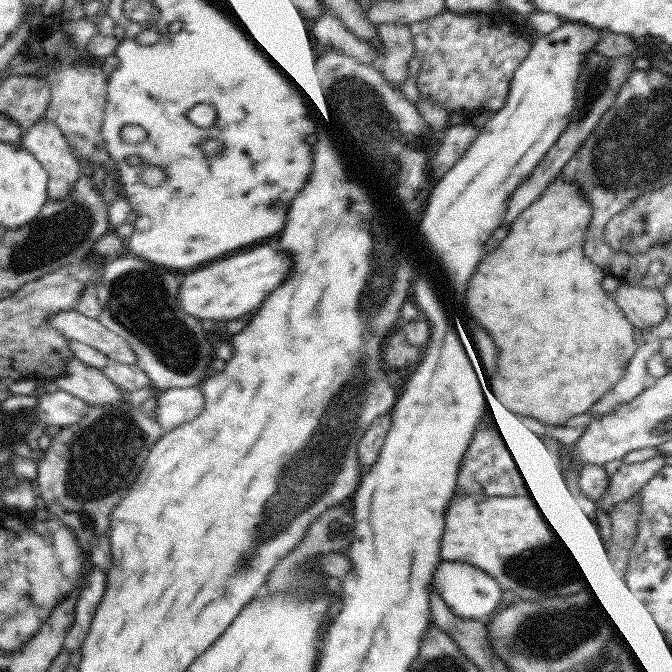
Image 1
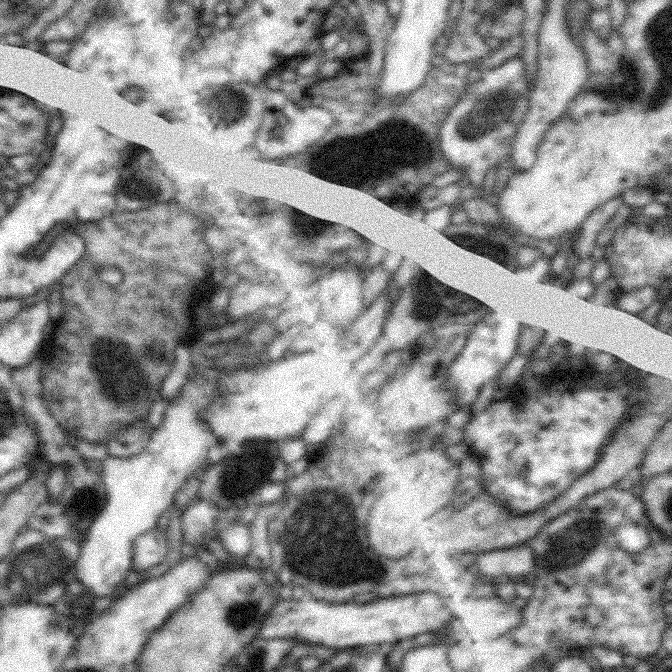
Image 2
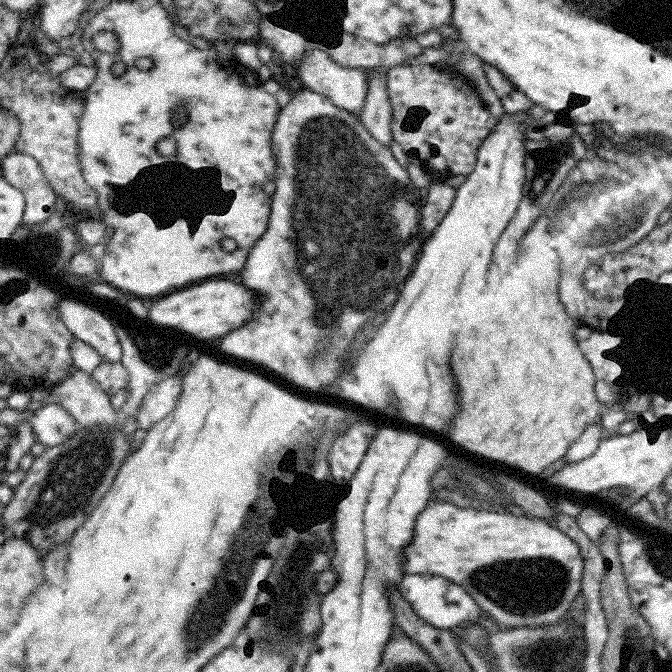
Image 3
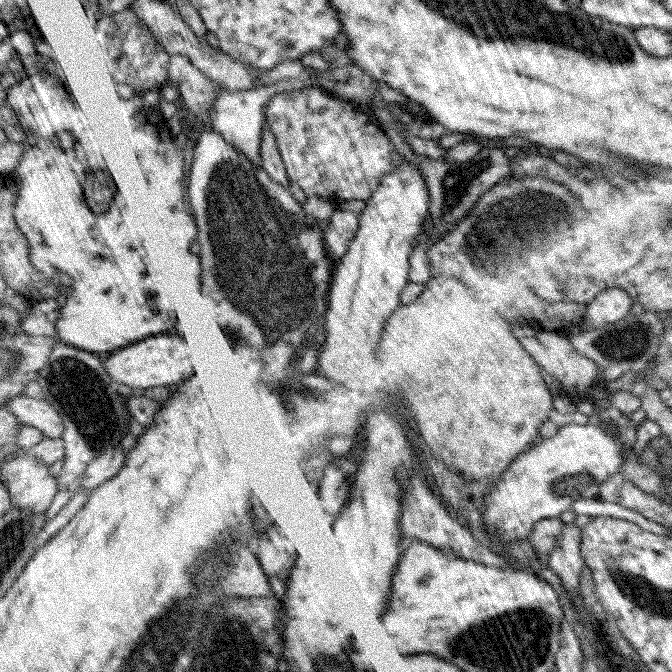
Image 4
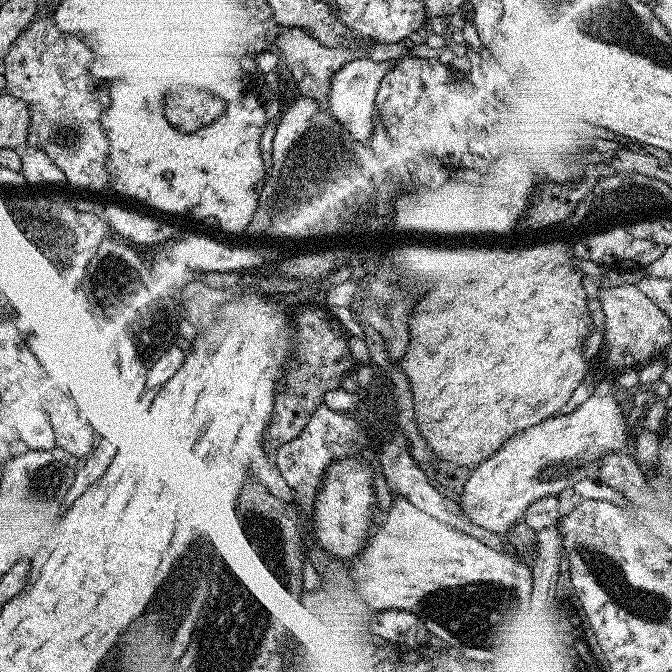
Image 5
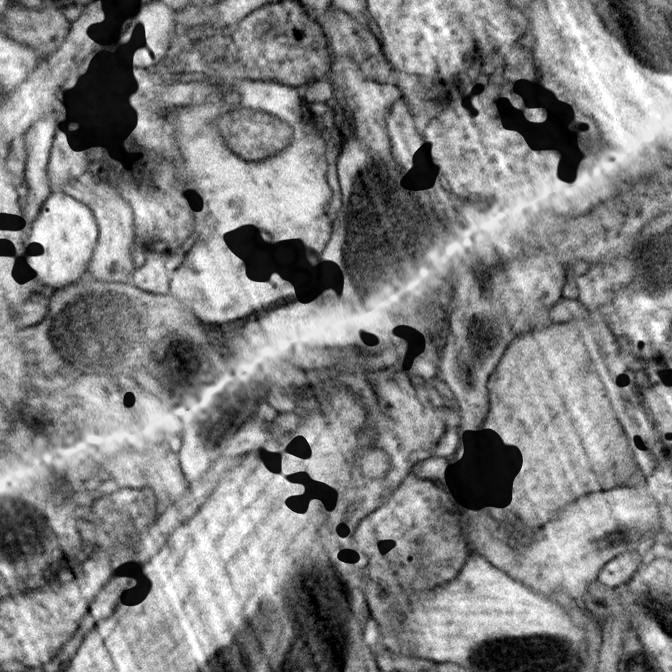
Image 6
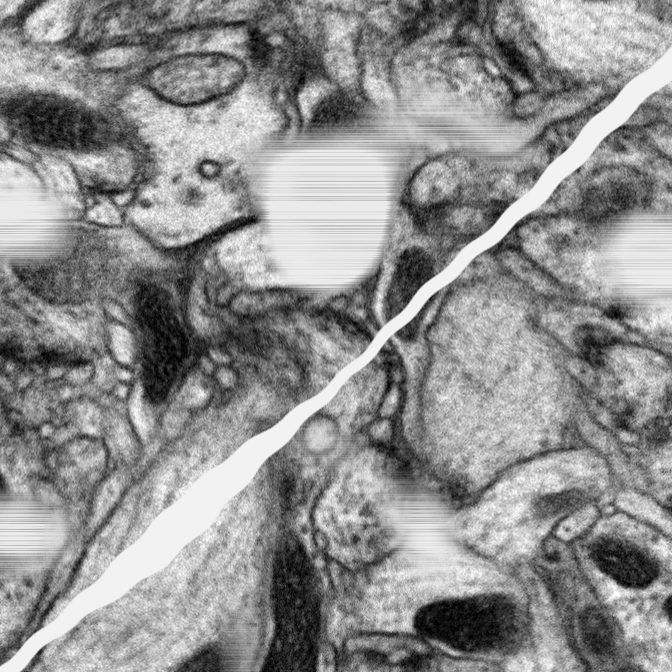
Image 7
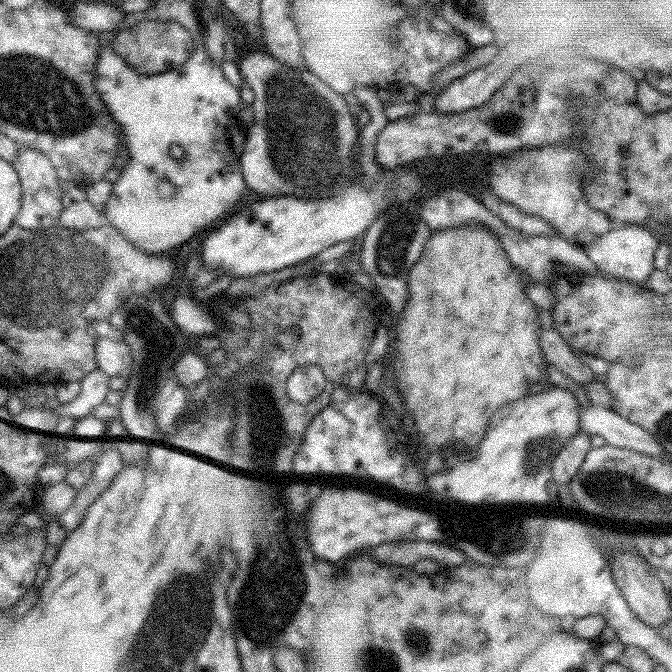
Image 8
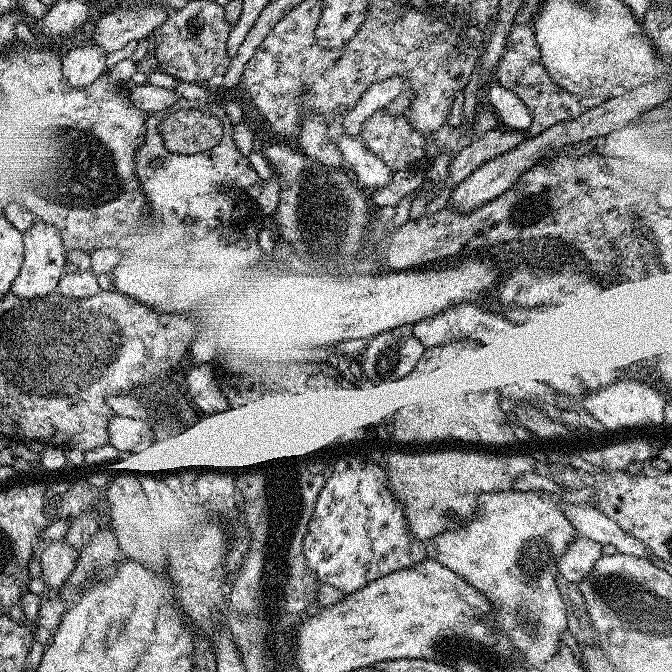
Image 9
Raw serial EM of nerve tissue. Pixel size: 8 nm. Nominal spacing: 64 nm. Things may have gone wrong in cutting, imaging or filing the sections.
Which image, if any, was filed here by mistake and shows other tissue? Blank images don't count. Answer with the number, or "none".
2

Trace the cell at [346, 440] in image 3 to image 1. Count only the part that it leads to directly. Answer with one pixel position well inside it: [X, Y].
[374, 438]

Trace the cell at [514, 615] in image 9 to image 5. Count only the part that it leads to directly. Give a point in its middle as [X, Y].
[544, 460]

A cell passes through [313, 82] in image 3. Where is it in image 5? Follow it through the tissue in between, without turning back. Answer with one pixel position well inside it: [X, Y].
[356, 86]

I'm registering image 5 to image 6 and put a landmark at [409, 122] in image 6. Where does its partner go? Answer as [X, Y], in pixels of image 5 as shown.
[358, 87]

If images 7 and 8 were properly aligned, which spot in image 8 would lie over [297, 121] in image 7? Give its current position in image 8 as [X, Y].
[249, 93]

